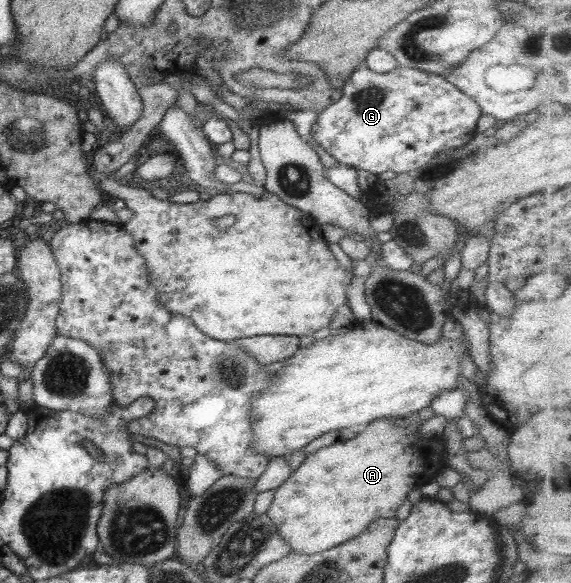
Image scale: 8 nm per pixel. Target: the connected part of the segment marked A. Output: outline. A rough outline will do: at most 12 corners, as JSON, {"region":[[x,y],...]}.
{"region":[[416,415],[308,454],[265,517],[296,555],[336,547],[434,479]]}

